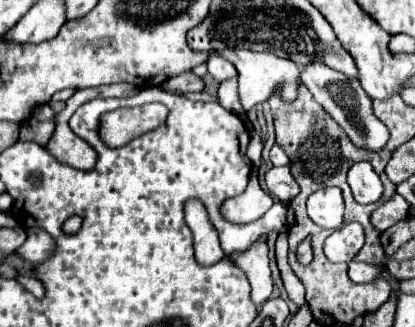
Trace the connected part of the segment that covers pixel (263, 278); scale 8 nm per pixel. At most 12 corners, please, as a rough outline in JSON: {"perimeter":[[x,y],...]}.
{"perimeter":[[256,241],[233,257],[249,275],[251,300],[256,305],[273,290],[269,248]]}

